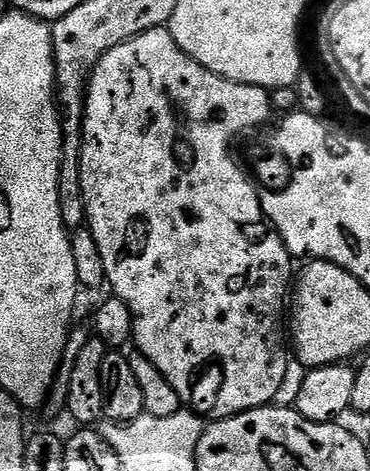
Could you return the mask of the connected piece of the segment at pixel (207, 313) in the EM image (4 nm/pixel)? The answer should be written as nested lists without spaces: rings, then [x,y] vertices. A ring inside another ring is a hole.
[[[171,28],[151,29],[142,35],[138,35],[134,39],[130,39],[126,43],[122,43],[118,47],[114,47],[114,51],[106,51],[106,55],[102,55],[102,59],[98,63],[98,67],[94,67],[92,77],[88,80],[88,94],[86,95],[86,107],[84,108],[84,142],[82,143],[82,195],[86,199],[86,222],[87,229],[94,235],[95,241],[98,242],[98,252],[102,255],[102,263],[106,266],[106,285],[109,290],[118,298],[122,299],[122,303],[126,303],[126,307],[130,307],[130,315],[132,316],[132,341],[134,342],[135,352],[146,355],[146,359],[150,359],[150,363],[154,363],[154,367],[158,367],[158,371],[162,371],[162,375],[166,375],[166,379],[170,379],[170,387],[174,387],[174,391],[178,391],[181,402],[185,406],[191,407],[199,416],[212,421],[221,421],[224,417],[233,417],[239,413],[245,413],[251,409],[261,409],[264,405],[271,405],[277,399],[280,389],[284,389],[286,382],[280,378],[280,373],[290,373],[290,349],[286,344],[286,301],[284,305],[284,296],[289,296],[290,286],[294,281],[294,269],[292,273],[292,264],[294,258],[284,245],[284,240],[278,235],[272,237],[264,237],[261,241],[255,241],[252,233],[248,228],[256,225],[260,221],[260,204],[262,198],[258,192],[257,186],[254,184],[253,178],[248,177],[240,170],[238,162],[232,158],[232,140],[239,133],[244,133],[247,129],[256,129],[259,125],[264,125],[272,117],[272,97],[273,94],[269,90],[258,87],[257,85],[243,85],[237,81],[231,81],[225,77],[220,77],[214,71],[210,71],[206,67],[198,64],[193,57],[186,55],[186,51],[182,51],[182,47],[178,47],[178,43],[174,39]],[[184,97],[204,97],[204,114],[197,119],[193,125],[180,125],[180,109],[179,105],[183,103]],[[180,141],[184,141],[184,149],[188,152],[188,166],[180,165],[180,161],[176,158],[176,152],[180,149]]]

